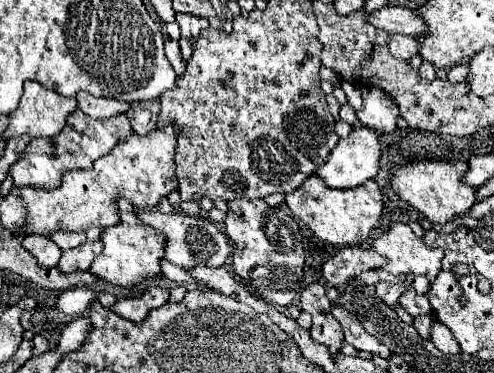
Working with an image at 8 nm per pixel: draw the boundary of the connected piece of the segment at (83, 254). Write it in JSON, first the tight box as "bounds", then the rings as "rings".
{"bounds":[58,240,102,272],"rings":[[[94,240],[94,242],[84,242],[76,248],[64,250],[62,258],[58,262],[58,268],[62,272],[74,272],[74,270],[88,270],[90,264],[94,262],[94,258],[102,252],[102,240]]]}

